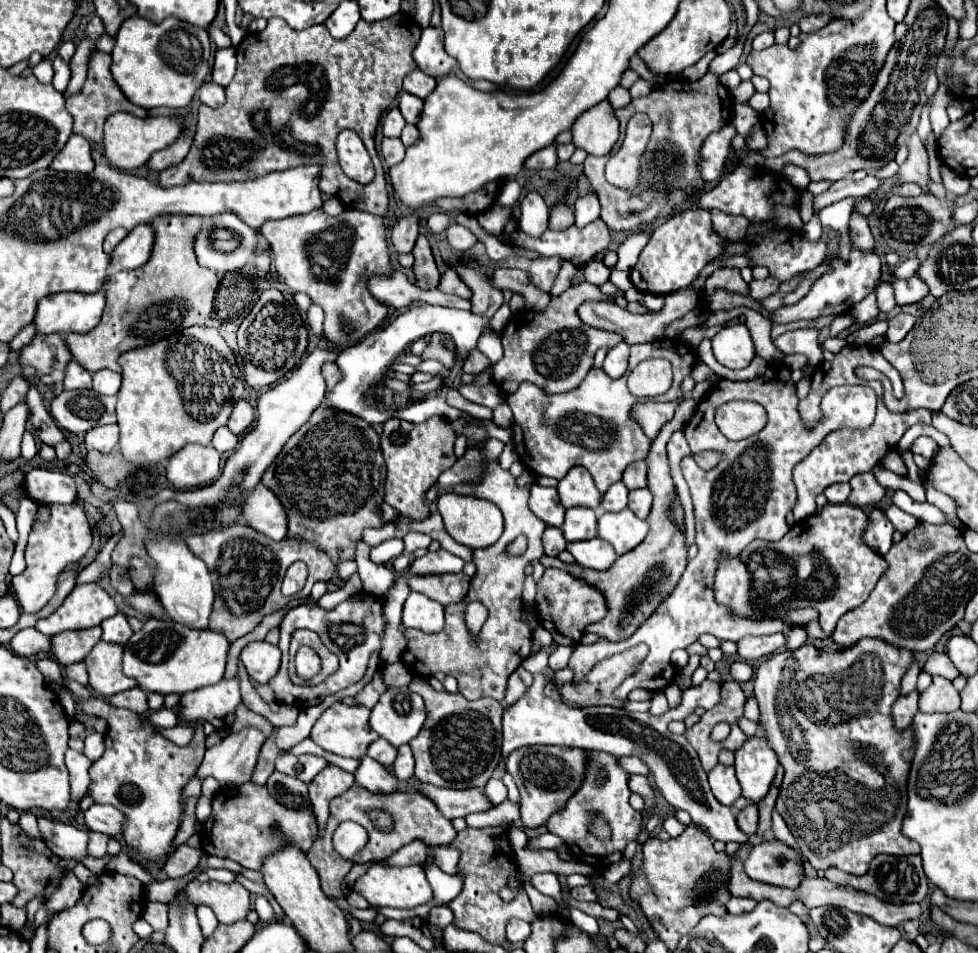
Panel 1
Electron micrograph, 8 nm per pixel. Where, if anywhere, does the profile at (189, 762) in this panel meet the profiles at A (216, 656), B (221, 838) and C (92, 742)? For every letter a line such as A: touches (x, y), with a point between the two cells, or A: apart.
A: apart
B: apart
C: touches (104, 748)

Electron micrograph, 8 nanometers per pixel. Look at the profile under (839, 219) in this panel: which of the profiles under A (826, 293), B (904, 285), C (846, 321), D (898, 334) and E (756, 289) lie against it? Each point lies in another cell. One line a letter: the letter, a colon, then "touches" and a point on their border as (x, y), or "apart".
A: touches (849, 255)
B: apart
C: apart
D: apart
E: apart

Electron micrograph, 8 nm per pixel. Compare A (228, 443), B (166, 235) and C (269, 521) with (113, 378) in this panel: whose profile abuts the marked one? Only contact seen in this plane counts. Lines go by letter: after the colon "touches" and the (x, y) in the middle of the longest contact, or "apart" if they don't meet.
A: apart
B: touches (108, 369)
C: apart

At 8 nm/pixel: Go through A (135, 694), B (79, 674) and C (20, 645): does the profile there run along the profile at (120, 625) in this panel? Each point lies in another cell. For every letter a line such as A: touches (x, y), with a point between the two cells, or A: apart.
A: apart
B: apart
C: apart

